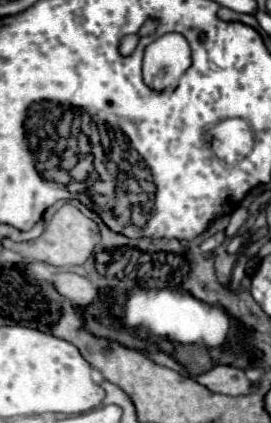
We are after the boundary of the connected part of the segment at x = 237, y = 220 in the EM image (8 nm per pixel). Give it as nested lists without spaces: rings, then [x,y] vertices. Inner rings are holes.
[[[239,207],[237,211],[233,211],[233,215],[229,217],[229,225],[227,225],[227,237],[233,237],[235,233],[237,233],[237,229],[245,223],[245,219],[247,219],[247,215],[249,215],[249,211],[245,209],[245,207]]]

